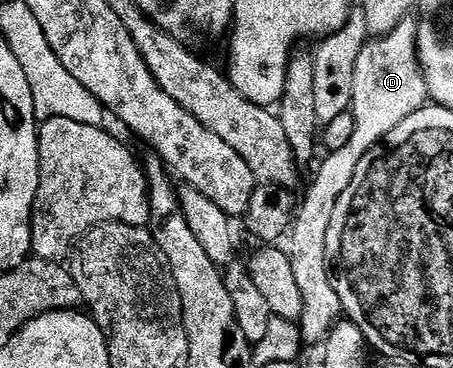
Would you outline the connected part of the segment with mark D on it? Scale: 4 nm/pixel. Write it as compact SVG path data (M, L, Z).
M407 17L392 32L369 38L358 54L357 65L354 67L353 97L350 108L350 114L354 119L354 137L350 137L350 141L343 149L331 152L327 156L328 160L317 169L316 176L313 177L312 184L304 195L304 200L302 198L299 200L298 210L290 228L290 238L287 240L289 243L286 243L288 260L290 265L294 265L294 277L299 291L302 292L302 313L298 322L305 344L316 342L319 344L336 326L342 315L340 298L332 284L332 272L328 269L326 257L326 233L330 229L330 217L334 217L334 205L338 205L338 197L342 197L342 193L346 193L346 185L354 181L354 169L358 161L362 161L362 157L366 157L366 153L370 153L370 149L374 149L374 145L378 145L385 135L391 133L398 125L402 125L406 117L410 117L415 111L422 110L429 99L424 71L420 67L420 58L416 52L415 18Z

